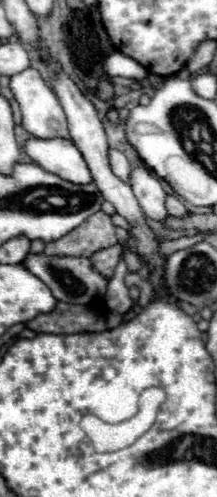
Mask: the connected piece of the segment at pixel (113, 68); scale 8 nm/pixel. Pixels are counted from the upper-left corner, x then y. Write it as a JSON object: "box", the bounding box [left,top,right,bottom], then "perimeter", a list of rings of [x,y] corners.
{"box":[104,52,148,80],"perimeter":[[[114,52],[104,60],[104,72],[110,78],[114,78],[114,76],[124,76],[124,78],[132,78],[132,80],[148,78],[148,70],[142,68],[142,64],[138,64],[134,58],[124,56],[122,52]]]}

